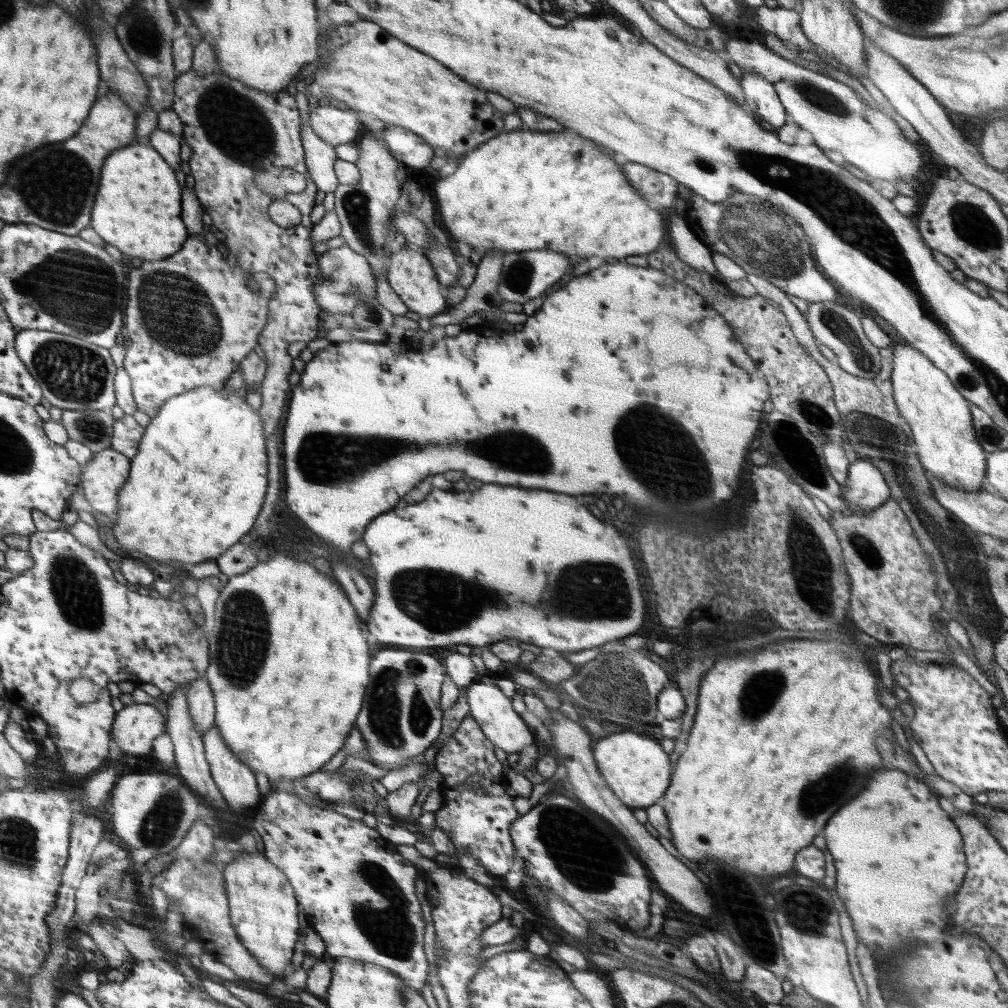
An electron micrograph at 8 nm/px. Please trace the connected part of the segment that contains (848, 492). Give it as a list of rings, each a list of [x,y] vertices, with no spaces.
[[[858,459],[849,466],[840,496],[852,506],[845,515],[860,515],[860,511],[879,509],[889,499],[889,486],[882,473],[867,460]]]

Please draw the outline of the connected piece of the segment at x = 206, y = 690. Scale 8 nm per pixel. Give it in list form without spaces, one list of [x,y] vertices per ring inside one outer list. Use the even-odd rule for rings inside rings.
[[[203,676],[191,683],[186,690],[186,695],[190,712],[195,718],[200,734],[210,731],[215,722],[215,703],[207,678]]]

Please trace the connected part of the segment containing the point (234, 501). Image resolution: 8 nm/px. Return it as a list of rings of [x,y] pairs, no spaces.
[[[203,386],[168,399],[146,426],[138,452],[131,458],[129,478],[120,490],[119,511],[112,528],[116,542],[122,548],[138,550],[158,562],[176,560],[195,565],[224,554],[253,530],[253,524],[262,512],[268,486],[264,435],[262,415],[252,410],[236,392]]]

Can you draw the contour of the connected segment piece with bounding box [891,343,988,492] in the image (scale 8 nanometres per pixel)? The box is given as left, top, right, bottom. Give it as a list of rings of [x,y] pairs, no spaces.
[[[892,343],[892,346],[893,399],[899,414],[910,425],[920,464],[932,472],[934,478],[952,488],[978,492],[985,479],[988,453],[976,440],[970,402],[954,388],[948,375],[917,348],[909,343]]]

